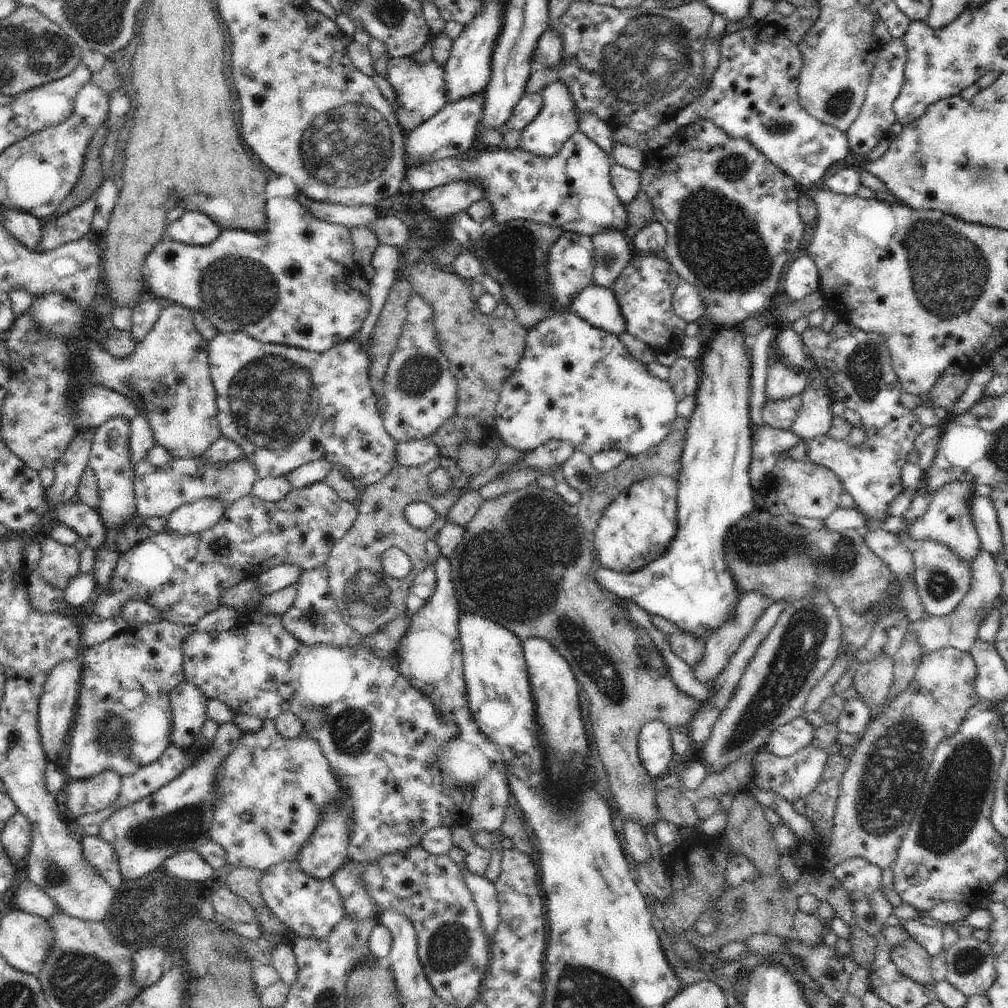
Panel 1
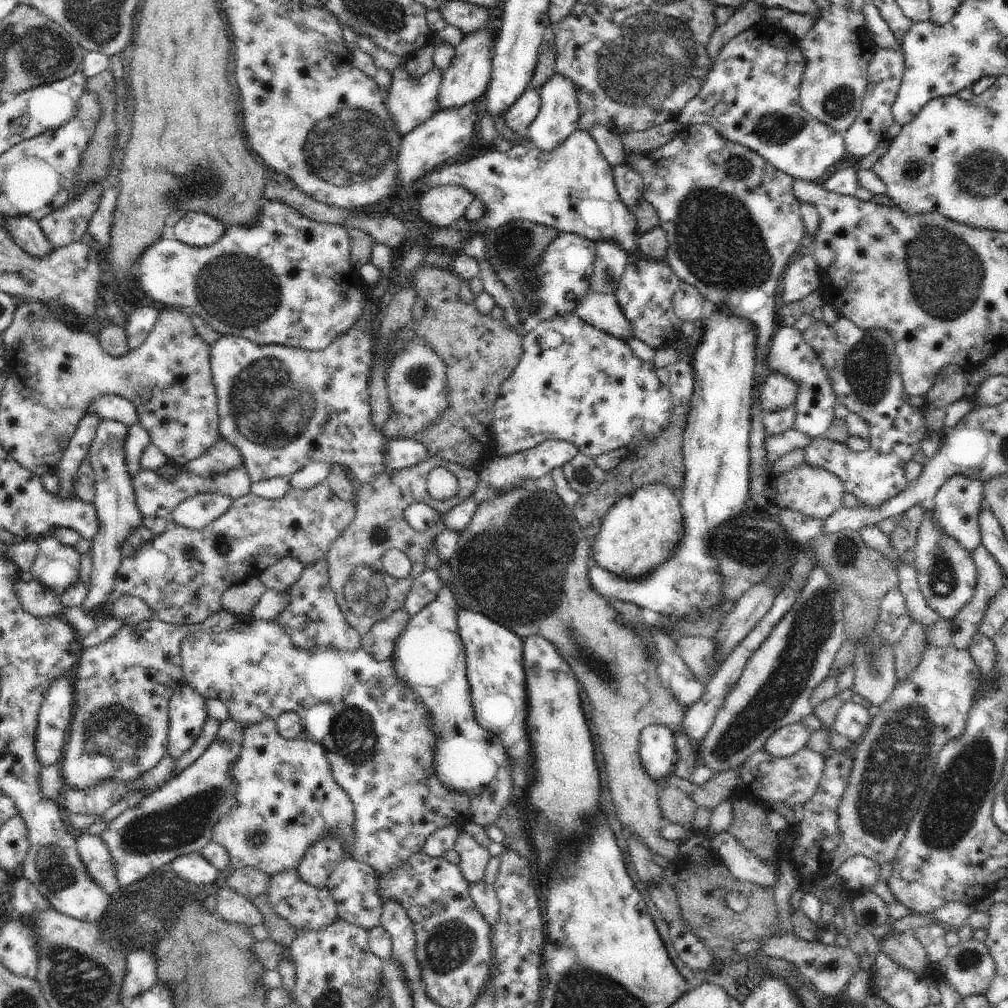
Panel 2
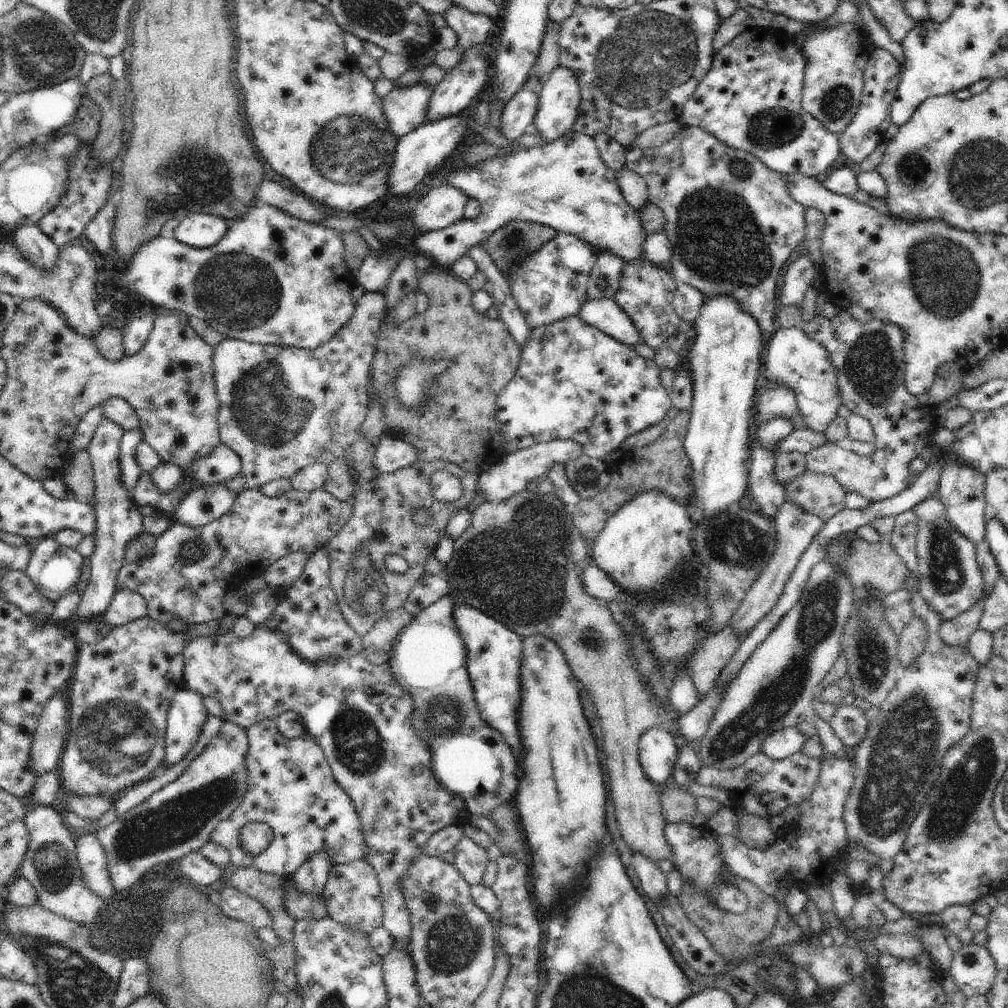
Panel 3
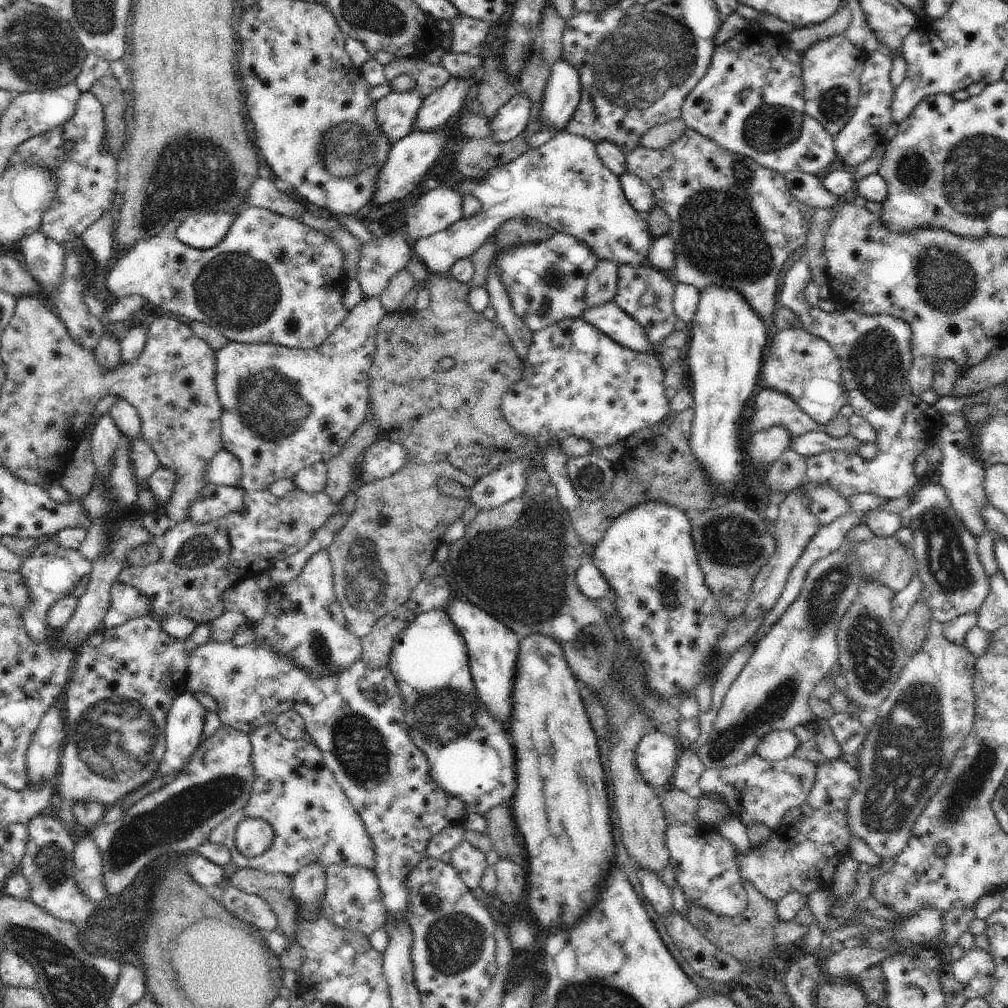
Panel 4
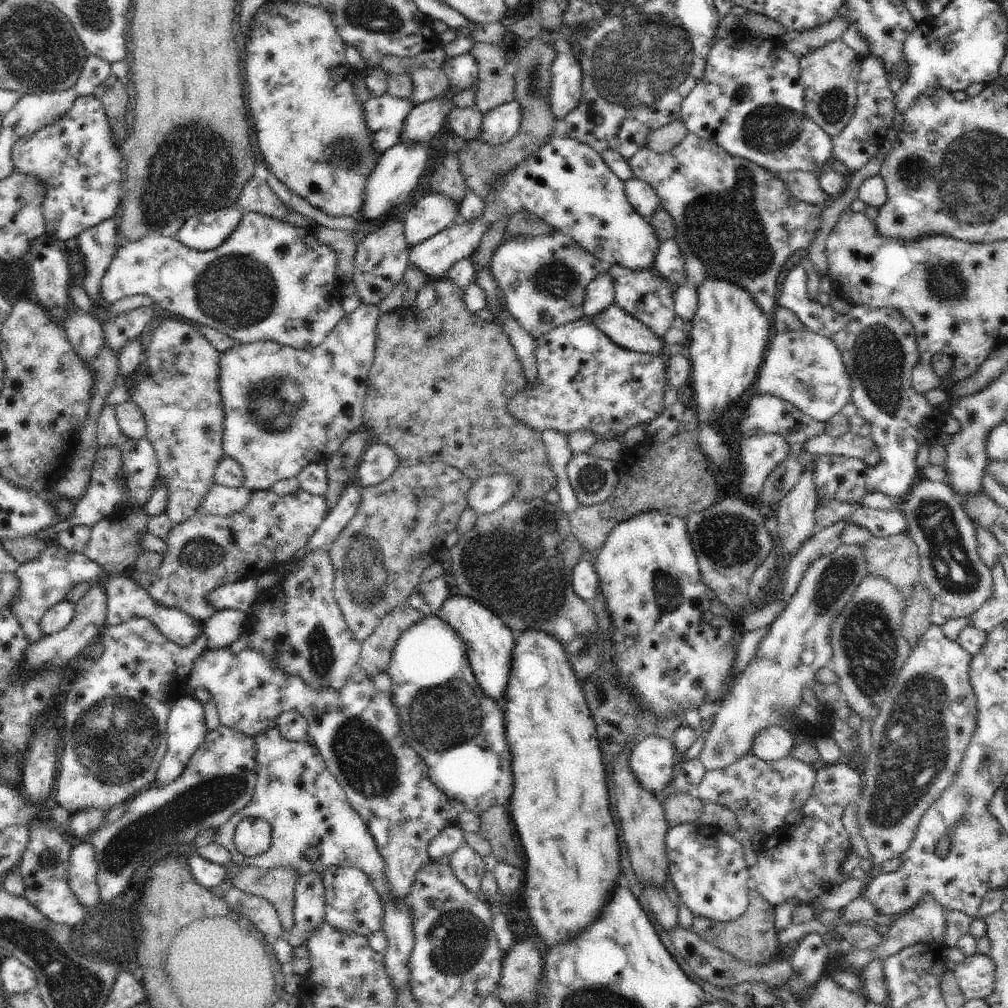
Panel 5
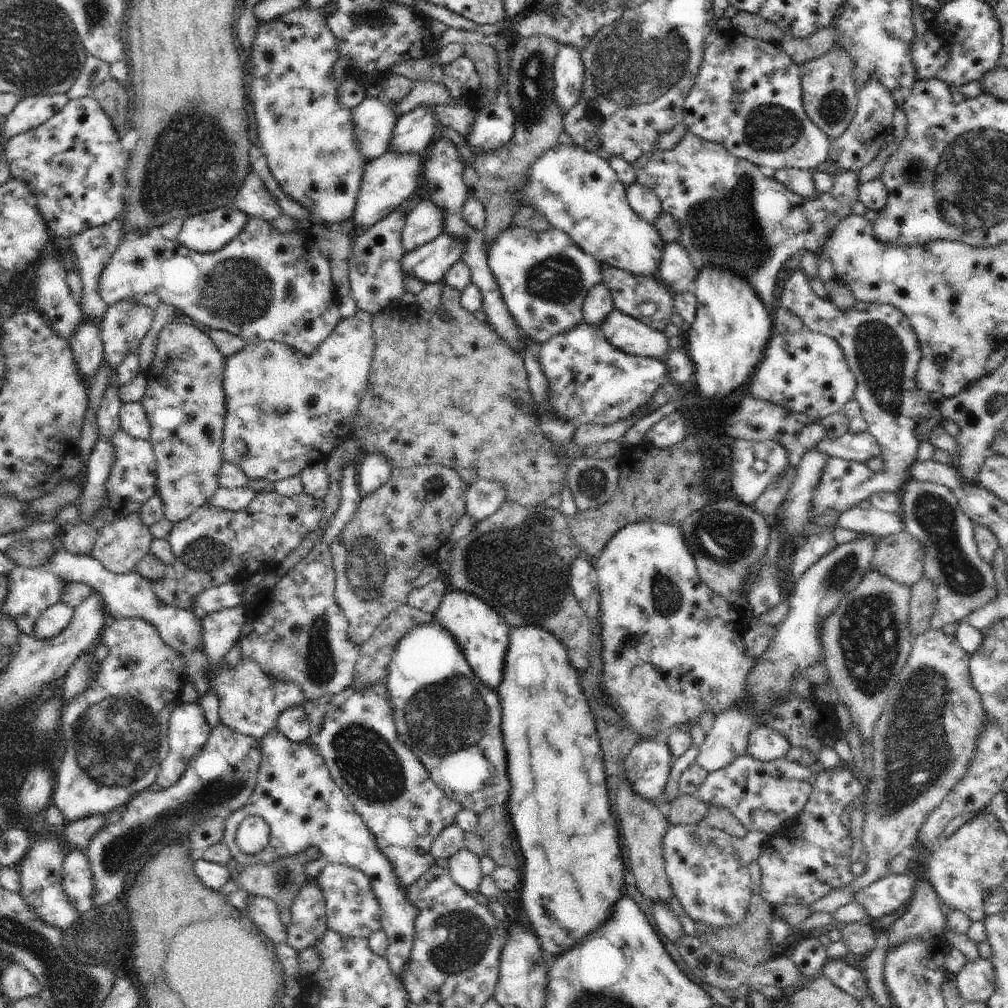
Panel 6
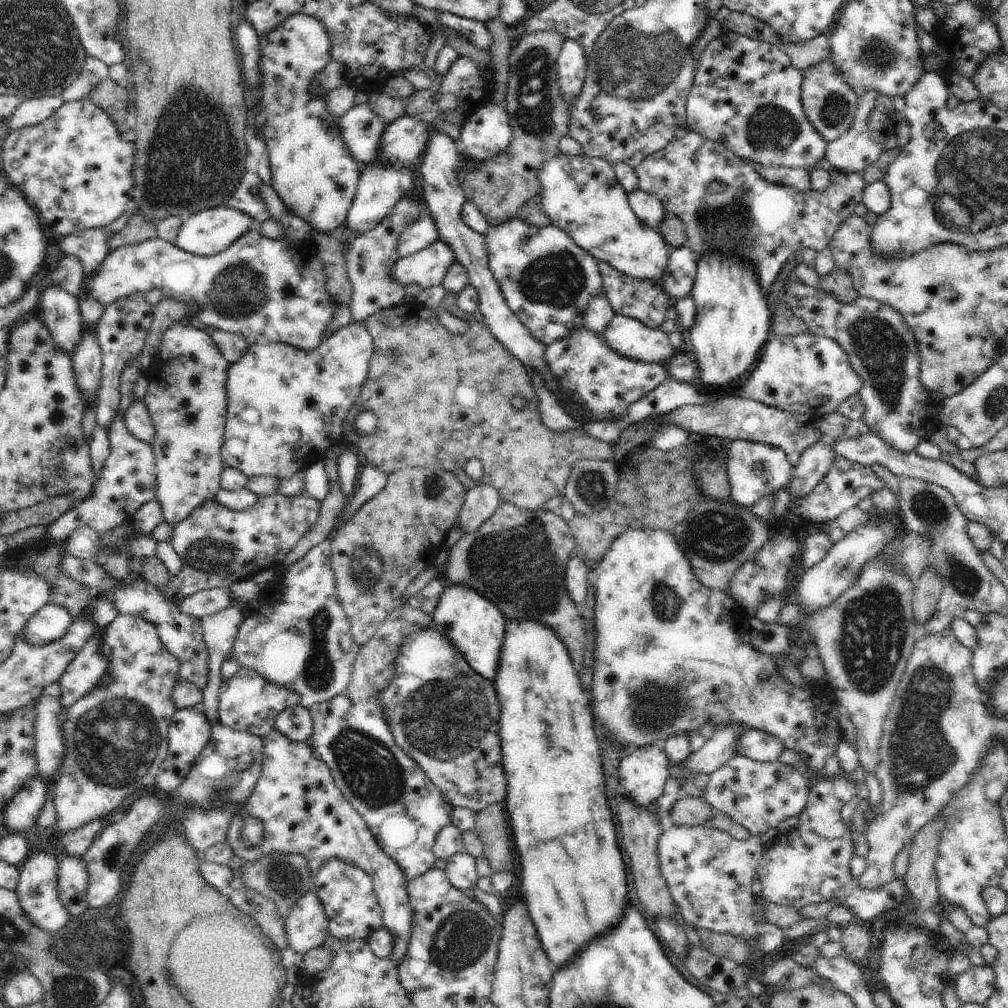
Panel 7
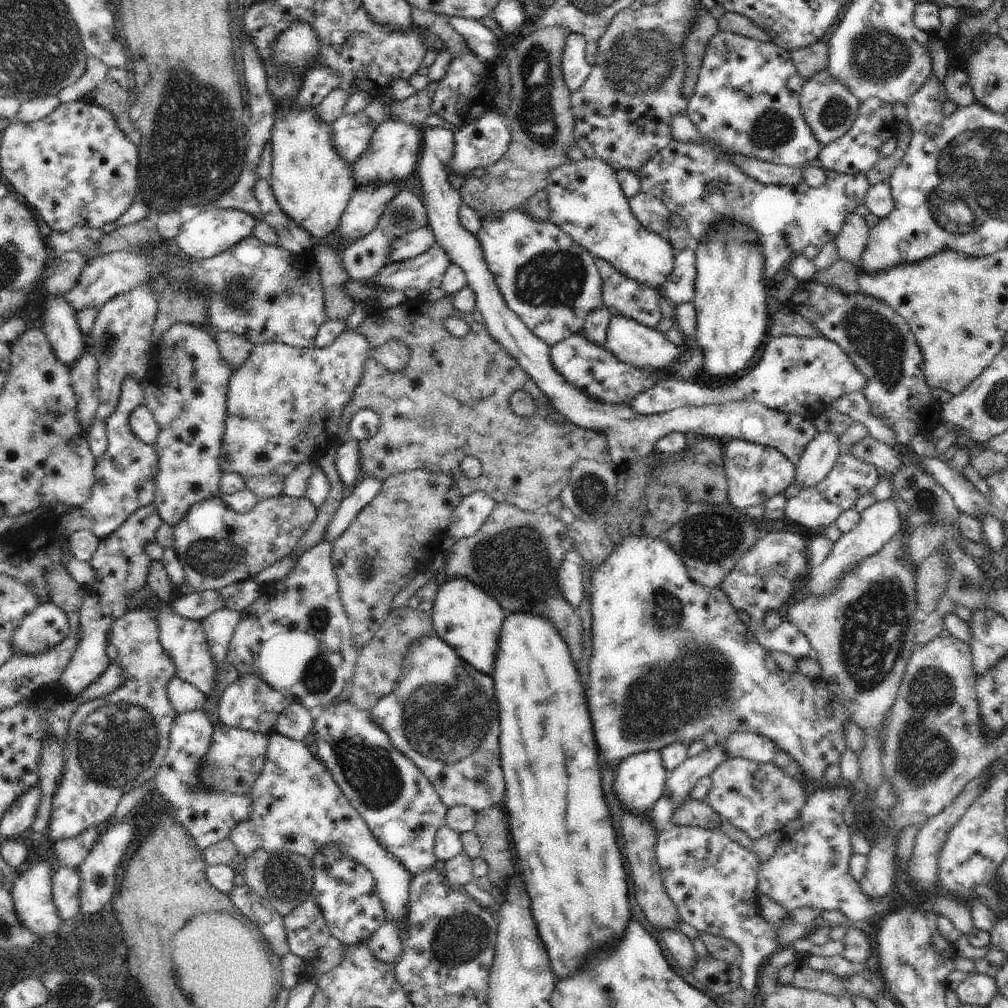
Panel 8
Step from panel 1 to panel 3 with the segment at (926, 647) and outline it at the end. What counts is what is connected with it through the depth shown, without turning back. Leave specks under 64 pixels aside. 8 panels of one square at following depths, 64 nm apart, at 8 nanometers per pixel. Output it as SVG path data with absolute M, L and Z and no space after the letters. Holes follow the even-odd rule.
M985 538L975 546L975 554L983 577L983 597L957 618L941 622L938 635L943 644L967 647L967 640L979 628L984 613L985 599L992 593L996 582L1002 576Z

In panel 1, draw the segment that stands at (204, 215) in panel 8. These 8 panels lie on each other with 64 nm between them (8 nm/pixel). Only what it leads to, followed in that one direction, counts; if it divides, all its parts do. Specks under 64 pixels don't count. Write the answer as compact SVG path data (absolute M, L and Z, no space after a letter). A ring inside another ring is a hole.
M186 212L166 229L167 239L191 246L207 246L222 232L220 226L200 212Z

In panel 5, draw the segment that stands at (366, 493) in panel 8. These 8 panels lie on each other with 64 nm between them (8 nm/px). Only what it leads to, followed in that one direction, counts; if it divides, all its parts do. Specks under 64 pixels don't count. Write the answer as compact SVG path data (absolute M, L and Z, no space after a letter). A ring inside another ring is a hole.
M373 444L363 451L355 475L358 486L370 488L388 480L398 467L398 454L388 444Z

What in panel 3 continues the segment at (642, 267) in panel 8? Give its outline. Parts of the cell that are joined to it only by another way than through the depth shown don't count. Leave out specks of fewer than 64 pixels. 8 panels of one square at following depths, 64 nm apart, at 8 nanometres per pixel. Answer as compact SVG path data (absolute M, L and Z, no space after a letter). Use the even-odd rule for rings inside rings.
M571 131L570 133L564 134L564 137L558 138L555 142L552 142L550 145L544 145L542 147L526 148L524 146L520 147L516 151L512 151L508 155L497 155L488 161L482 162L479 167L467 167L463 169L456 169L456 172L450 172L448 176L444 177L444 182L448 185L457 187L465 192L465 194L470 197L477 199L481 205L481 214L475 220L471 219L462 219L459 222L456 222L453 226L447 227L443 230L438 231L429 231L425 235L422 235L416 240L416 246L422 255L426 255L429 259L435 261L435 268L448 268L450 269L461 257L464 257L474 246L477 244L484 245L484 242L500 228L503 228L506 224L513 222L514 220L529 221L534 223L539 223L545 226L550 226L553 230L556 230L558 233L563 234L572 234L578 236L578 238L583 239L585 242L588 242L590 245L594 246L597 252L600 251L612 251L619 258L622 258L626 262L631 262L637 259L643 258L643 243L647 238L647 235L644 233L641 218L638 211L632 209L623 198L621 194L616 176L616 172L612 171L604 162L602 161L600 152L598 151L595 138L590 137L578 132Z

